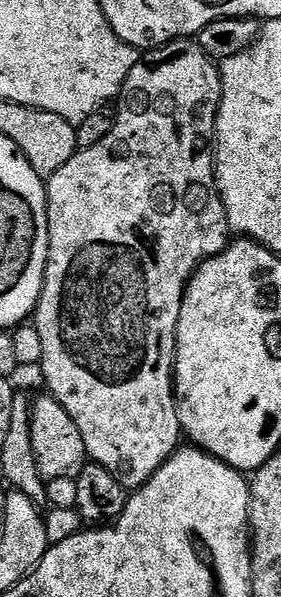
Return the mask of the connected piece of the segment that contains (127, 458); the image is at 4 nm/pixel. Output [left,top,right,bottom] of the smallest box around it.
[32,40,232,492]

